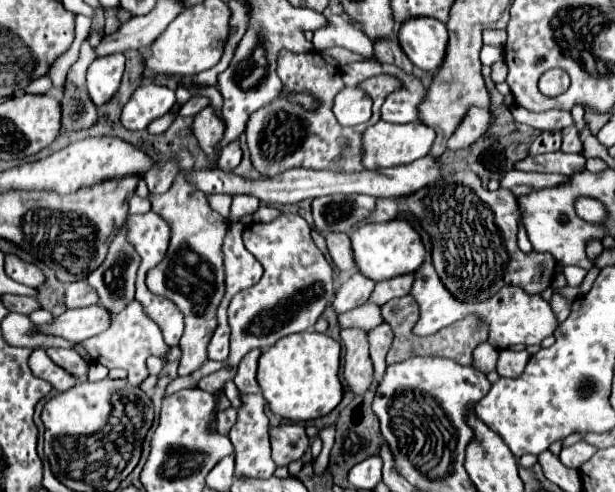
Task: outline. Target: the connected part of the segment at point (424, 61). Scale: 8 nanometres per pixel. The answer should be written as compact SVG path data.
M429 17L405 21L399 29L399 43L413 65L437 73L447 53L447 27Z

